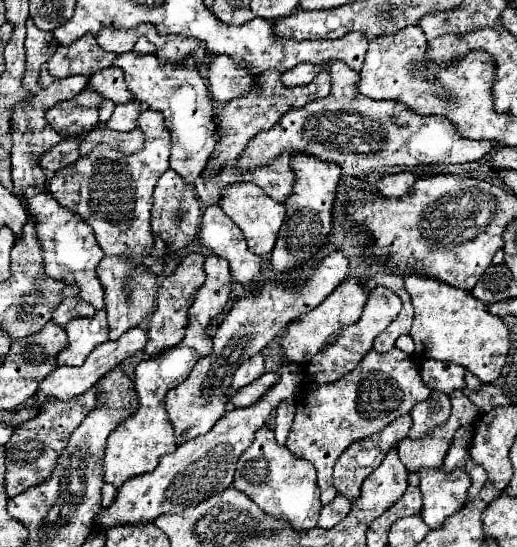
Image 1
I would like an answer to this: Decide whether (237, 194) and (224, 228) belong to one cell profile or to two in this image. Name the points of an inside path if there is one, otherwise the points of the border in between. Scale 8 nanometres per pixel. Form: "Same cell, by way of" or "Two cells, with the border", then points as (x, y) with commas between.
Two cells, with the border (220, 204), (222, 211), (242, 230), (250, 251), (265, 259)

